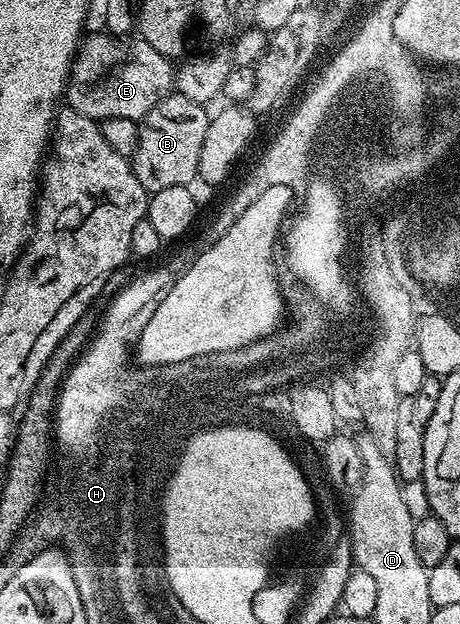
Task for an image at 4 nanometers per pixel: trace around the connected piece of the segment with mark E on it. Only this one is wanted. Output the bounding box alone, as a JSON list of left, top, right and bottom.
[64,31,176,123]

